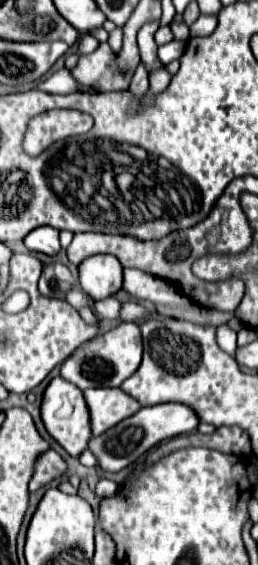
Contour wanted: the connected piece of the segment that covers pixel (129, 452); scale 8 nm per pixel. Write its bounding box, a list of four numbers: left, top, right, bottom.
[89,403,199,473]

